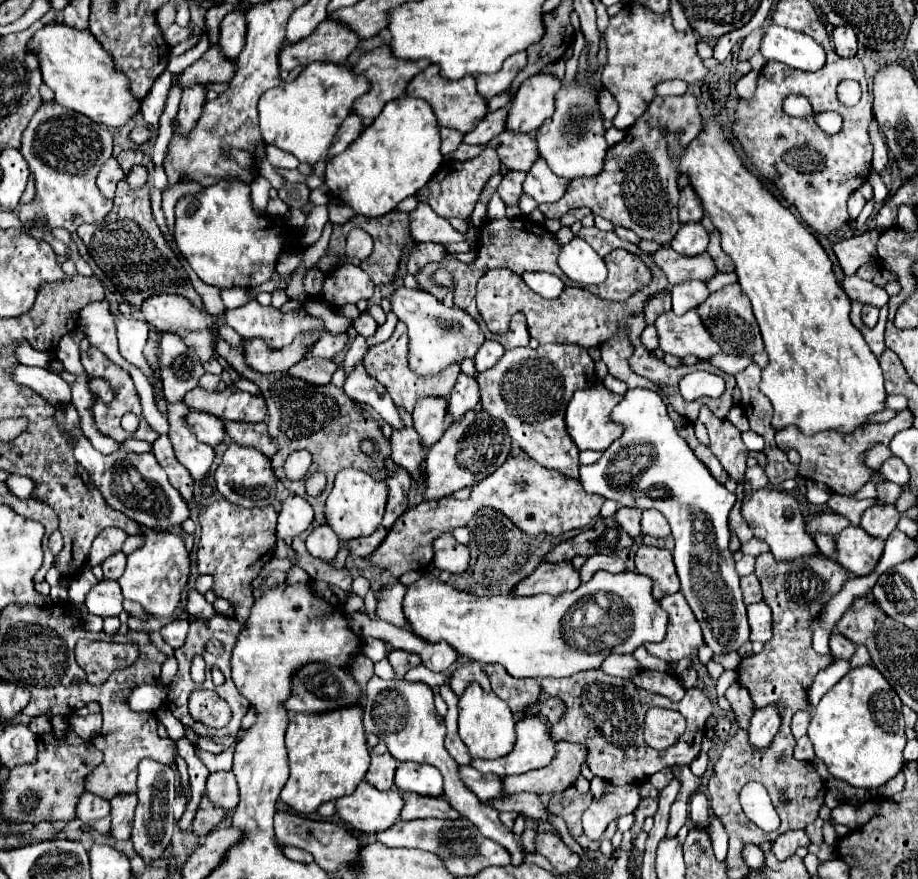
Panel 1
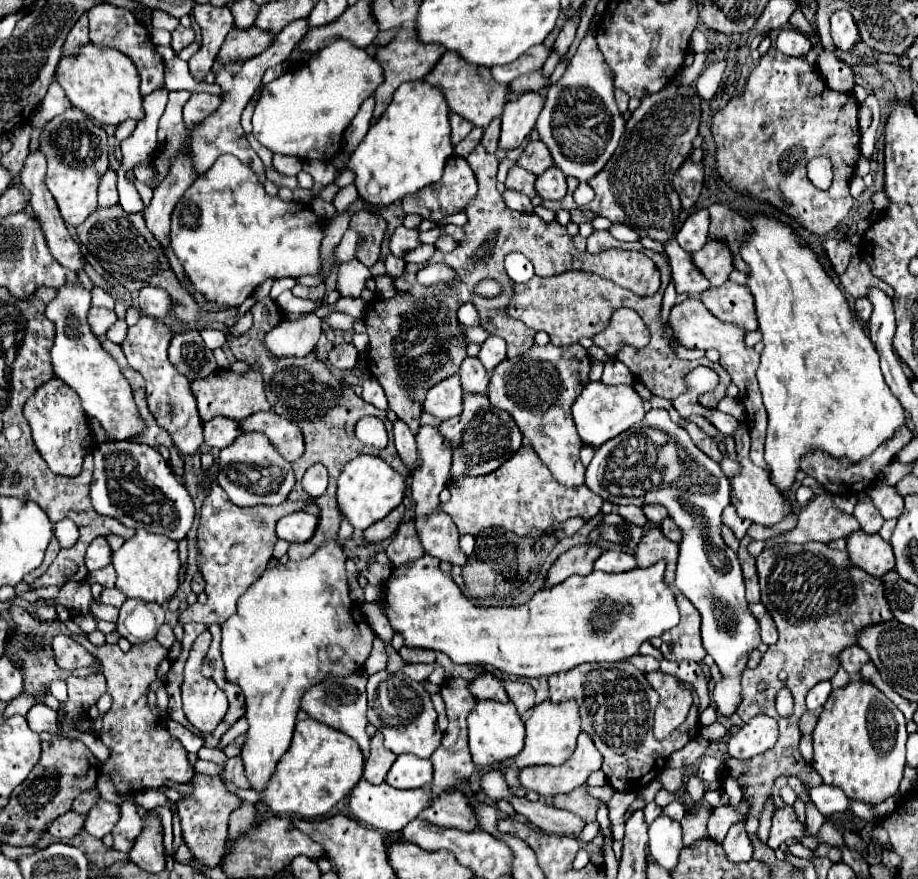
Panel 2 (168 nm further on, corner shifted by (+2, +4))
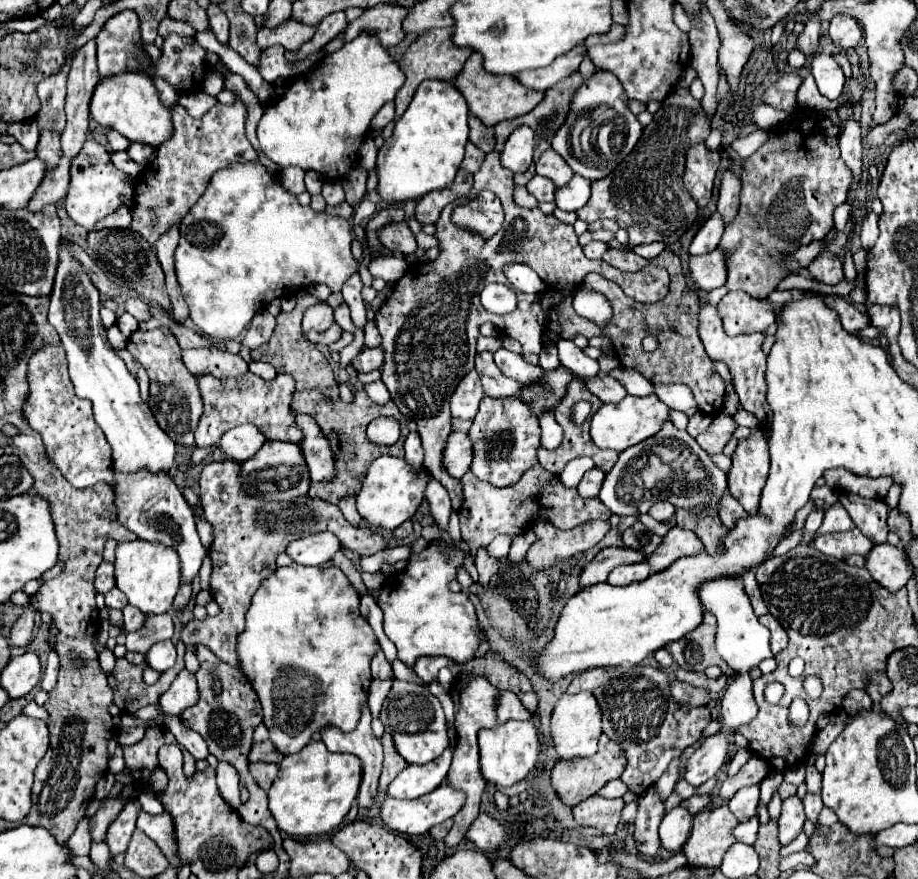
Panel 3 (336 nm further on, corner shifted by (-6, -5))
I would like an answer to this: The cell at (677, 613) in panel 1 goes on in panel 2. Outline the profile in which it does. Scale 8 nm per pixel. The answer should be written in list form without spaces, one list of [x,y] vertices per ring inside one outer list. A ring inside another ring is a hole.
[[[677,594],[675,600],[677,600],[677,608],[681,612],[681,622],[673,630],[665,632],[661,638],[651,638],[649,642],[655,648],[659,648],[667,660],[701,662],[707,652],[701,644],[699,612],[683,594]]]

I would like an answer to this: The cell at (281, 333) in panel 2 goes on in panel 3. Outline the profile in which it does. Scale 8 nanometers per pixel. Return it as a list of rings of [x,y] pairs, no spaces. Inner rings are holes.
[[[315,303],[305,311],[303,329],[307,331],[325,331],[333,325],[333,309],[327,303]]]

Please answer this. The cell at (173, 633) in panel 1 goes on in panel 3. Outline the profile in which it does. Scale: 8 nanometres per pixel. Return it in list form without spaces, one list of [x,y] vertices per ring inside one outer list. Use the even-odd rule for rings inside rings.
[[[161,641],[157,645],[153,645],[147,655],[145,655],[145,661],[151,669],[163,673],[167,669],[171,669],[175,665],[175,645],[173,641]]]

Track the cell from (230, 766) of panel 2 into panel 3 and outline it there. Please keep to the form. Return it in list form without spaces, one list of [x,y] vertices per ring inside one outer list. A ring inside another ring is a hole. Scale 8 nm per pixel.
[[[251,763],[249,769],[251,769],[251,775],[257,779],[259,787],[269,791],[269,787],[279,771],[279,765],[277,763]]]

